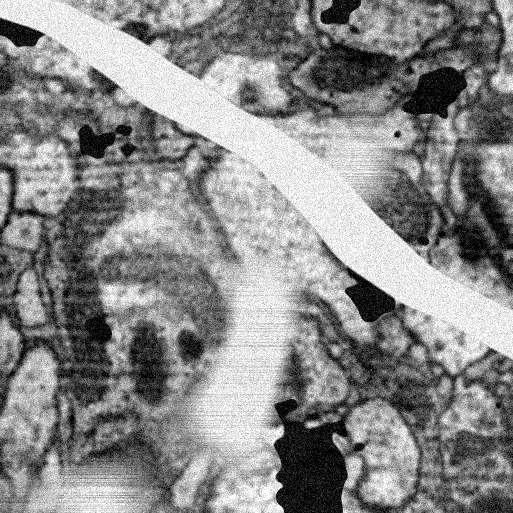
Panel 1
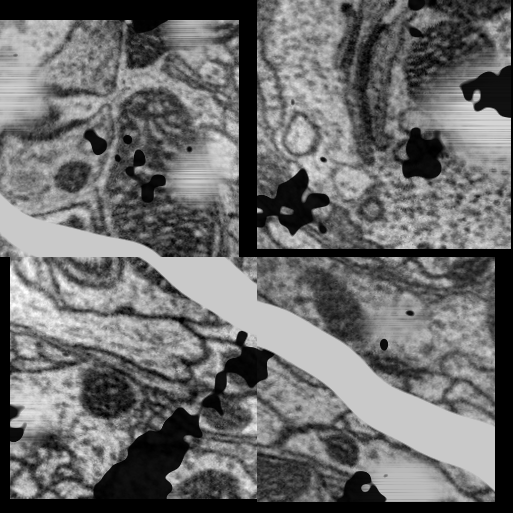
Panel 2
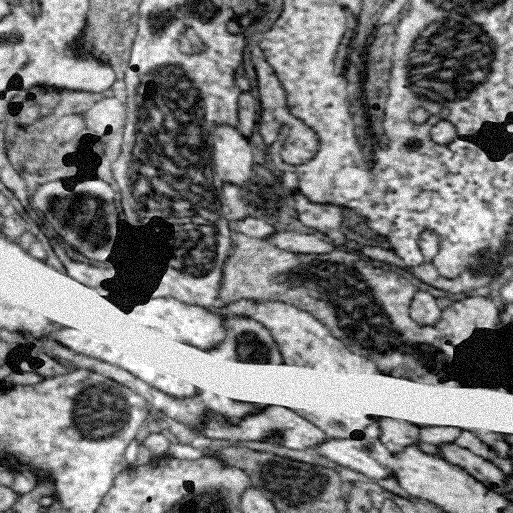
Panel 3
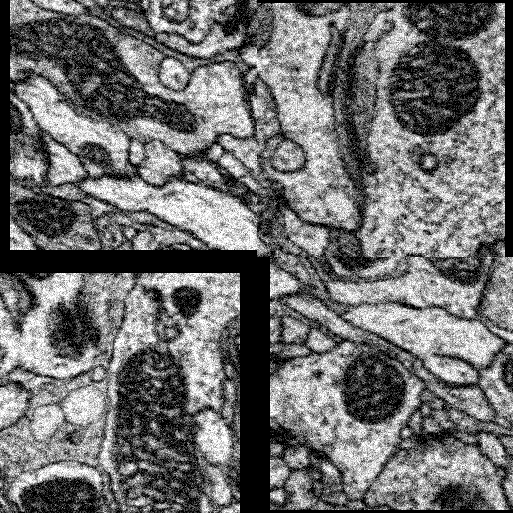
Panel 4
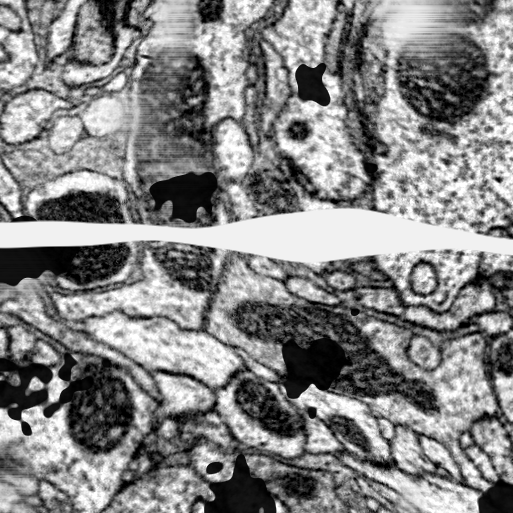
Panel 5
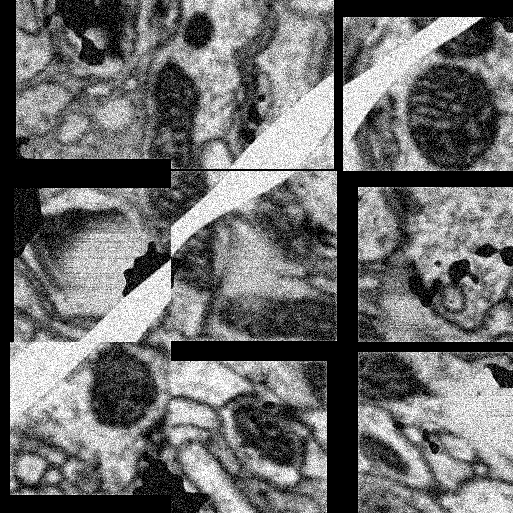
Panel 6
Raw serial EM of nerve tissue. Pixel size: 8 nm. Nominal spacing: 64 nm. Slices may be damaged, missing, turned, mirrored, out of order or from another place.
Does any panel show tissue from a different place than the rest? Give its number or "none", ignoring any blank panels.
1

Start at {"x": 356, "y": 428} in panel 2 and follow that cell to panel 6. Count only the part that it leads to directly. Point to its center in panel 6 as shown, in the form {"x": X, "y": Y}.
{"x": 450, "y": 473}

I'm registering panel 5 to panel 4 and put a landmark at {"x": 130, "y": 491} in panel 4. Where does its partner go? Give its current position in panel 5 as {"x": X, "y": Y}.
{"x": 148, "y": 210}

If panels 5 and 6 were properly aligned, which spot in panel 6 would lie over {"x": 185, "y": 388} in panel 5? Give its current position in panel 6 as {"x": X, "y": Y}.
{"x": 181, "y": 406}

